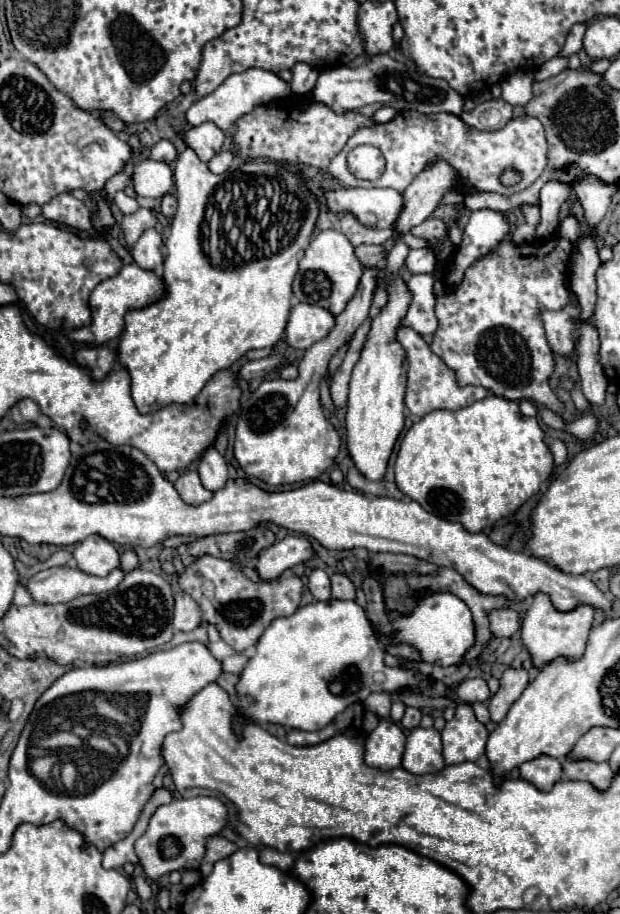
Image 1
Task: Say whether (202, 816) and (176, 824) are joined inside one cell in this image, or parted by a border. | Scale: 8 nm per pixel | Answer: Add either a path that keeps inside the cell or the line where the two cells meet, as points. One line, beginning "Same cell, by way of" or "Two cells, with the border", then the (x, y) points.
Same cell, by way of (189, 815)

